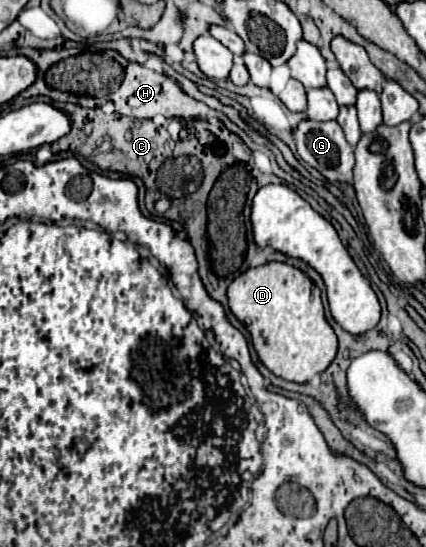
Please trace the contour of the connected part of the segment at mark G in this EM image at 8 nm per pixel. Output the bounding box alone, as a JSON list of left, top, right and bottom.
[295,121,355,183]

